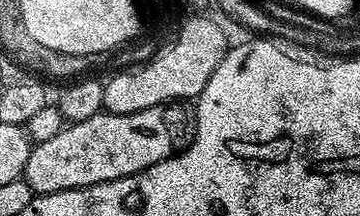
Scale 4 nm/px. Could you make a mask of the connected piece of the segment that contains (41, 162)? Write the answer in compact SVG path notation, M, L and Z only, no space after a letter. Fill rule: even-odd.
M154 106L128 114L100 112L89 120L64 125L57 136L32 145L23 178L31 191L41 195L133 176L176 153L175 130L171 127L175 118L165 111L163 106Z

